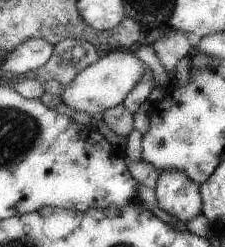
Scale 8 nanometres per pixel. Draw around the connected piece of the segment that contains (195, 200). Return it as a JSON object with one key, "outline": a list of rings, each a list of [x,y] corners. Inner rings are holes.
{"outline":[[[164,170],[156,180],[157,206],[176,220],[186,223],[202,213],[200,188],[188,176],[177,170]]]}

